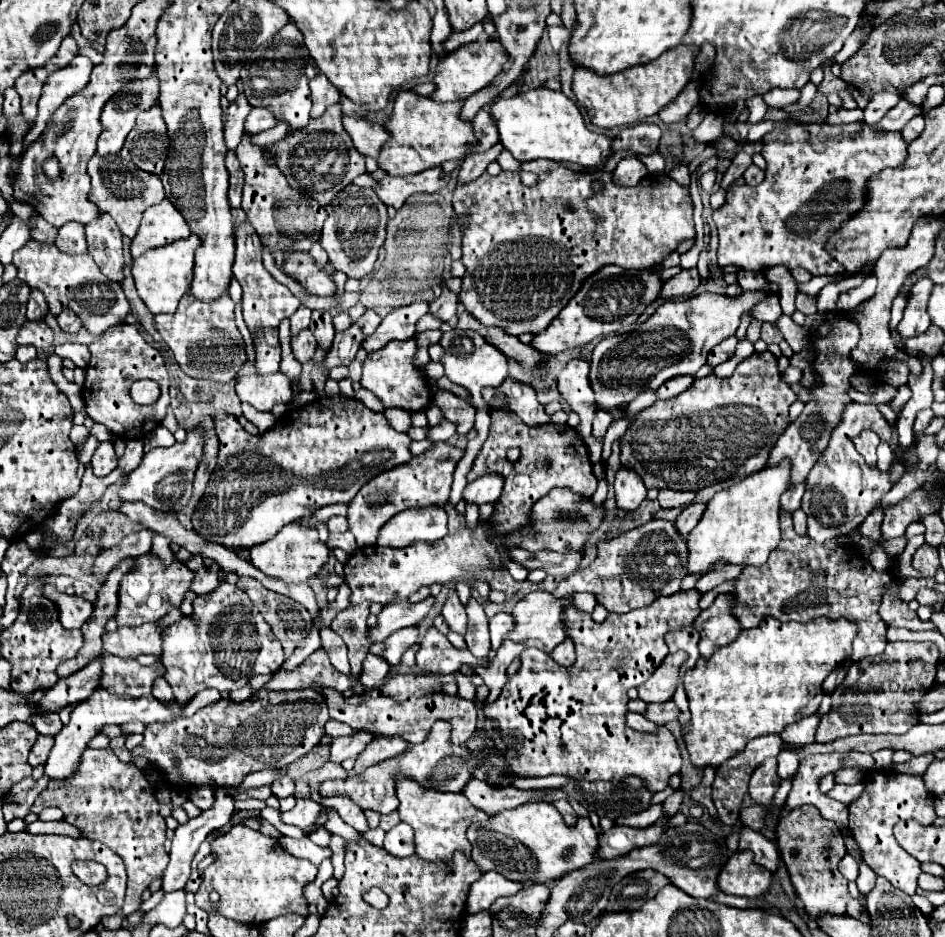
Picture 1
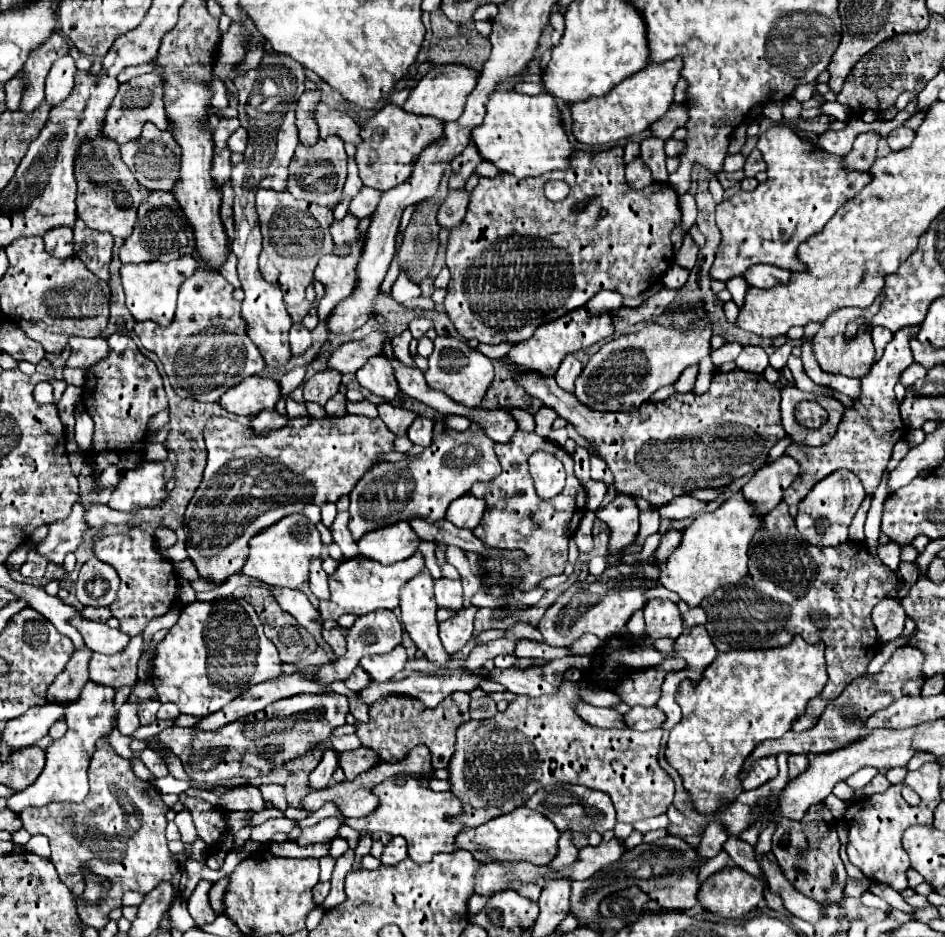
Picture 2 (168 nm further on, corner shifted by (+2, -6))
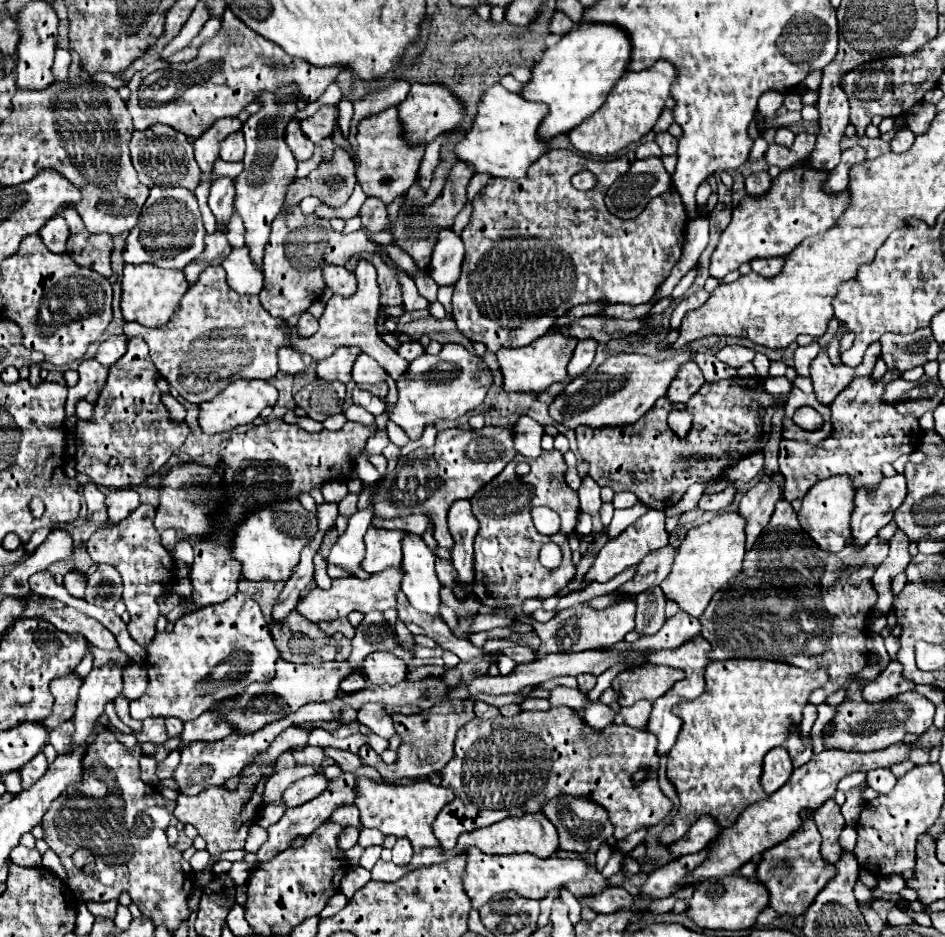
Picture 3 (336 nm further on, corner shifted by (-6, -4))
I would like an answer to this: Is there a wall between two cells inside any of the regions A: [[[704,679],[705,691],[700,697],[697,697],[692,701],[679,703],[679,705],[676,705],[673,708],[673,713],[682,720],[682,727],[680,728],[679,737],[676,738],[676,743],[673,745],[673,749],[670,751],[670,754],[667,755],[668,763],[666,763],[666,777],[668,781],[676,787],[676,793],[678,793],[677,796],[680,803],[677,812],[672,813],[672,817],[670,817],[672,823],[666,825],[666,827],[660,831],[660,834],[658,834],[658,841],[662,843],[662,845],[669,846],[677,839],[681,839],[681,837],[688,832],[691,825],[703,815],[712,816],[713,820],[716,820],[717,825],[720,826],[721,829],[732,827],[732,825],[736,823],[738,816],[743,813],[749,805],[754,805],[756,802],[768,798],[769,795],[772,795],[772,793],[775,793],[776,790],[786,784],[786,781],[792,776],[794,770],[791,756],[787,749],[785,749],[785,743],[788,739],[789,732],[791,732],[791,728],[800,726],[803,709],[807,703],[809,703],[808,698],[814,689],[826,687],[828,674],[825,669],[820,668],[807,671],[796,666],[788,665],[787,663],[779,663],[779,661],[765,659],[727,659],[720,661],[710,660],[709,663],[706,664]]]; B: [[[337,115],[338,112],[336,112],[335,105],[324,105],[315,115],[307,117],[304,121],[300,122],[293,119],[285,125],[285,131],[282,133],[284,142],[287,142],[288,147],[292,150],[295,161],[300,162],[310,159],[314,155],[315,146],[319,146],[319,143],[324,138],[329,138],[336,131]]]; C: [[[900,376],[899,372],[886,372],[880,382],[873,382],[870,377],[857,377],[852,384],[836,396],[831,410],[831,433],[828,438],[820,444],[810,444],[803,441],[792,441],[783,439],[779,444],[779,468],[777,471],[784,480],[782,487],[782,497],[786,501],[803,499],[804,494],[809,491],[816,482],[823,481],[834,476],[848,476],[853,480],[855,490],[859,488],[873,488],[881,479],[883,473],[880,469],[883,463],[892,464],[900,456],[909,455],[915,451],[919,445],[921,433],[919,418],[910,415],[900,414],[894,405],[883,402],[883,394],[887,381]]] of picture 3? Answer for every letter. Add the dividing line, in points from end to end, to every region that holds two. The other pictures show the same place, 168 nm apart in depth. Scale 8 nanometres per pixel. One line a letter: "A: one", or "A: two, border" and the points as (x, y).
A: two, border (784, 746), (779, 745), (772, 748), (762, 759), (759, 781), (763, 790), (768, 795)
B: two, border (301, 122), (299, 125), (300, 130), (315, 145)
C: one

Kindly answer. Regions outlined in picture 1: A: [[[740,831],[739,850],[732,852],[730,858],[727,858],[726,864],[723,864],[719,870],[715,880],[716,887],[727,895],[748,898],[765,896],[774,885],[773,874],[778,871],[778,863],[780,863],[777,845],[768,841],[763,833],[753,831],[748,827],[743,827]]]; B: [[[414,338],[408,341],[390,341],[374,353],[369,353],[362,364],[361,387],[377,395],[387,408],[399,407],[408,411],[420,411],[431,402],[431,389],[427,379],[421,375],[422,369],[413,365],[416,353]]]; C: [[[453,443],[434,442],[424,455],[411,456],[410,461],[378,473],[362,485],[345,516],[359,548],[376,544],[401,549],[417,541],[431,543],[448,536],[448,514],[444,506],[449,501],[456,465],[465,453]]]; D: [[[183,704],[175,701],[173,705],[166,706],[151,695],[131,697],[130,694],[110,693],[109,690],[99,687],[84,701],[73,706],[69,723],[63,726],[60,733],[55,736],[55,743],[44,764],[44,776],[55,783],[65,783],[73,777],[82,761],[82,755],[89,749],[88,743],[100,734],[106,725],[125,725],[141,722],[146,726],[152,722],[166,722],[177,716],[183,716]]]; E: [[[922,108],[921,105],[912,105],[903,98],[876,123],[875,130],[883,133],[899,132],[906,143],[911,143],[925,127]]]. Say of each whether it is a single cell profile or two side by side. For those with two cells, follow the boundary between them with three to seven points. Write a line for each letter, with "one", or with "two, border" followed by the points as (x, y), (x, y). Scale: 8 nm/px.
A: two, border (739, 850), (747, 849), (752, 854), (753, 860), (756, 863), (773, 873)
B: one
C: two, border (443, 508), (436, 506), (411, 507), (398, 512), (377, 532), (376, 543)
D: one
E: two, border (921, 114), (913, 117), (899, 132)

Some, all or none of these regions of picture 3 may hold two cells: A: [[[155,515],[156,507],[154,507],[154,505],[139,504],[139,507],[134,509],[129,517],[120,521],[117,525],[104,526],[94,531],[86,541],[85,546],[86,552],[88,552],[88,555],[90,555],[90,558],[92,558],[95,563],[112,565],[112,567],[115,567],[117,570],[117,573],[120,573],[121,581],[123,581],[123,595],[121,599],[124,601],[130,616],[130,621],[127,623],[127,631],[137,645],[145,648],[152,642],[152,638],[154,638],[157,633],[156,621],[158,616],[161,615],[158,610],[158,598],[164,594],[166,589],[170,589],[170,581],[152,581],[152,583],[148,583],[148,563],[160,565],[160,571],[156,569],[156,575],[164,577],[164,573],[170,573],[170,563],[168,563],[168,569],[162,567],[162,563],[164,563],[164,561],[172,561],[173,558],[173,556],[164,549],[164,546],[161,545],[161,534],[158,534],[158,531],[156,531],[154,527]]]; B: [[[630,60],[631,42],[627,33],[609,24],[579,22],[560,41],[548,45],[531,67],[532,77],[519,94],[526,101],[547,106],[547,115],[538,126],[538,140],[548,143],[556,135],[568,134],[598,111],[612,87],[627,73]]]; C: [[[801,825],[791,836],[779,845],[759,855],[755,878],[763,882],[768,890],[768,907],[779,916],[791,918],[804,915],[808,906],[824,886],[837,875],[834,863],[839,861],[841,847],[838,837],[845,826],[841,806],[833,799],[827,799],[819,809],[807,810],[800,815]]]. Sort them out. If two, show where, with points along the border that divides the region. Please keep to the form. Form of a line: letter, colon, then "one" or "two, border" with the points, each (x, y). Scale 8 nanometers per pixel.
A: one
B: one
C: two, border (813, 812), (812, 819), (820, 836), (821, 857), (832, 864)

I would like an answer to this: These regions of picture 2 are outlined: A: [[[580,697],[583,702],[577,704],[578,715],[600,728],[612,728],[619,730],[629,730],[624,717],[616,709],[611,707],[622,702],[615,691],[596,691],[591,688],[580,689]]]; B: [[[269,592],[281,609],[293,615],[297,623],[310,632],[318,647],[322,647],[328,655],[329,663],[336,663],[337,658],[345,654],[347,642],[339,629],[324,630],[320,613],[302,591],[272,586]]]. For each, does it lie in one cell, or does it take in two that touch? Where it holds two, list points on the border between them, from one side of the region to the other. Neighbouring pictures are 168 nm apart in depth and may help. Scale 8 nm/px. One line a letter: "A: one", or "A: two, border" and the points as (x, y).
A: two, border (583, 702), (586, 701), (596, 706), (611, 708)
B: two, border (323, 629), (321, 635), (337, 657)

